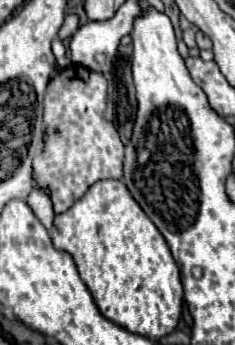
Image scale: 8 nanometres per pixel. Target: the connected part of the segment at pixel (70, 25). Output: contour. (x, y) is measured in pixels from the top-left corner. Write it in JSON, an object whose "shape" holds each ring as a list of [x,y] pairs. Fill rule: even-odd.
{"shape":[[[66,16],[66,18],[64,18],[64,24],[62,24],[60,32],[58,32],[58,38],[60,38],[60,40],[70,38],[70,36],[76,32],[76,28],[78,28],[78,18],[76,18],[76,16]]]}

